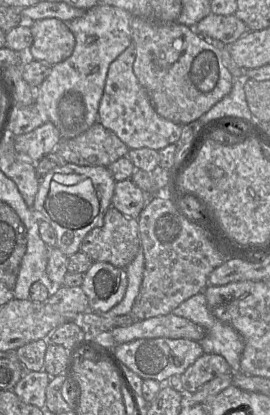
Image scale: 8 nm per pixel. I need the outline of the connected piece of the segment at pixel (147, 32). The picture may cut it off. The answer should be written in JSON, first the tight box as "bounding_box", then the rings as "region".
{"bounding_box":[131,16,233,126],"region":[[[134,16],[131,32],[136,49],[134,74],[161,117],[184,126],[230,93],[233,75],[224,65],[221,52],[194,28],[177,22],[153,23]]]}

